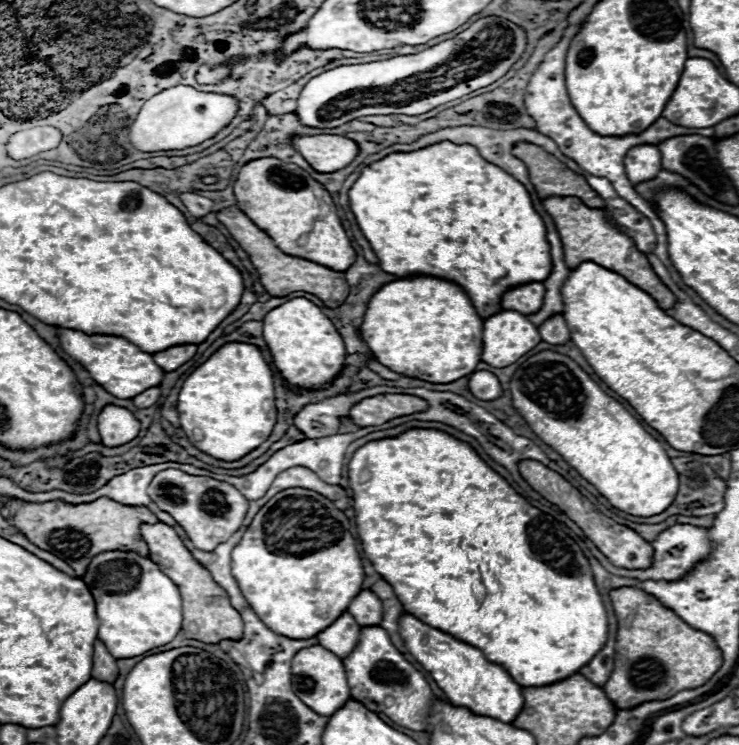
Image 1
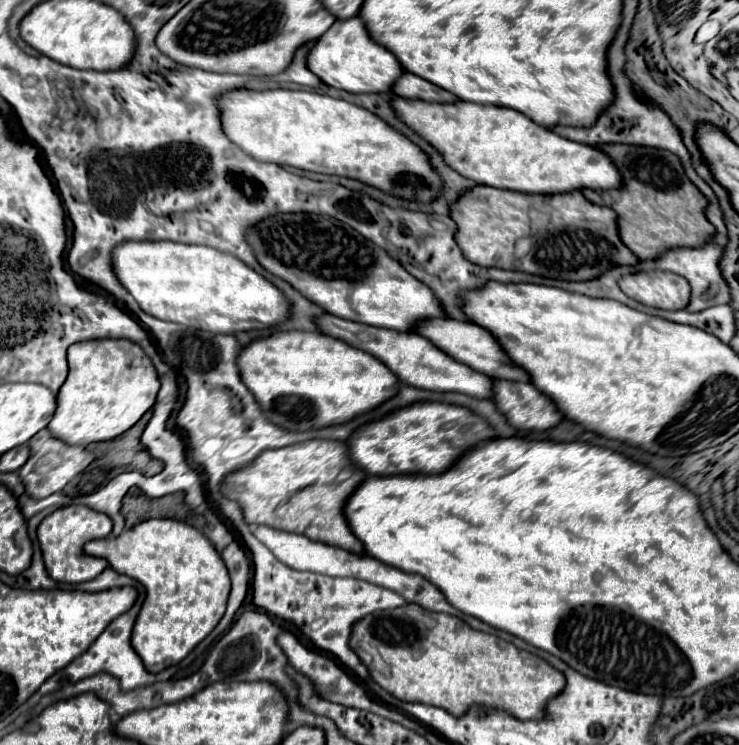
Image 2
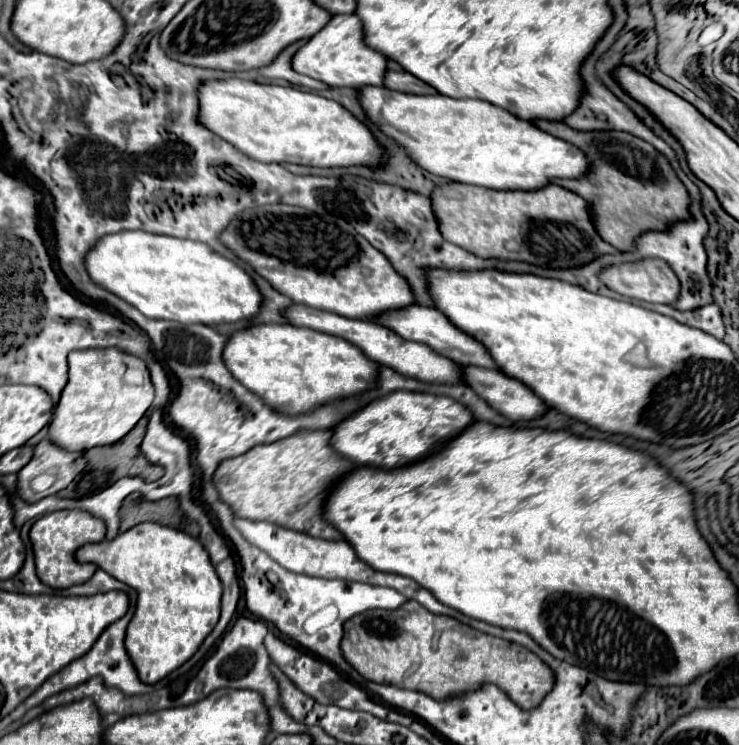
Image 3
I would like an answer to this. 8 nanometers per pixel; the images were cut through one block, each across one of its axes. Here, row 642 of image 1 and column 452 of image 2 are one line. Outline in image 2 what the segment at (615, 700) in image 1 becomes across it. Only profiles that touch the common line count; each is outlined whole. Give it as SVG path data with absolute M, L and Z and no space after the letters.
M406 604L394 610L374 612L360 620L352 632L352 648L360 660L368 666L372 678L388 690L394 698L402 702L420 702L432 704L446 710L452 716L464 716L472 706L490 710L504 710L516 720L538 720L546 716L546 704L556 698L564 686L566 678L562 672L552 668L542 658L518 650L514 644L470 628L464 620L450 614L438 614L422 610L420 606Z

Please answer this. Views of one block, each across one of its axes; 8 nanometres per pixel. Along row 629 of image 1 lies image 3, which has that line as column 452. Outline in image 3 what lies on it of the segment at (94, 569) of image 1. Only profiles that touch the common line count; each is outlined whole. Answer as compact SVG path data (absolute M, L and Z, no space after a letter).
M360 86L358 104L368 120L392 142L396 142L406 156L420 168L448 178L452 182L474 184L494 190L534 190L550 182L550 178L578 178L588 170L586 156L568 142L538 130L532 122L520 120L508 110L502 110L484 100L454 100L442 94L404 94L384 86Z

